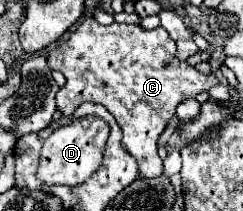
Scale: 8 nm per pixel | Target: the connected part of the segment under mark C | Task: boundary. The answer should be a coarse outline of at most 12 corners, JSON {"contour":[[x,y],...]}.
{"contour":[[86,18],[48,66],[98,102],[140,178],[176,106],[218,84],[164,28]]}

